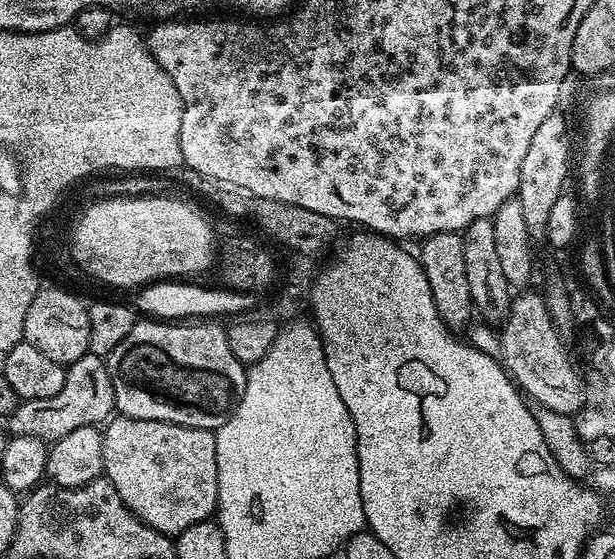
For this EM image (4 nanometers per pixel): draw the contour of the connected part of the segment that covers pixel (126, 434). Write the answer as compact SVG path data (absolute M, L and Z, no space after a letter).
M114 416L102 430L102 469L104 476L120 492L120 500L144 524L167 536L177 536L192 524L207 521L218 509L218 465L215 431L188 428L156 420Z

